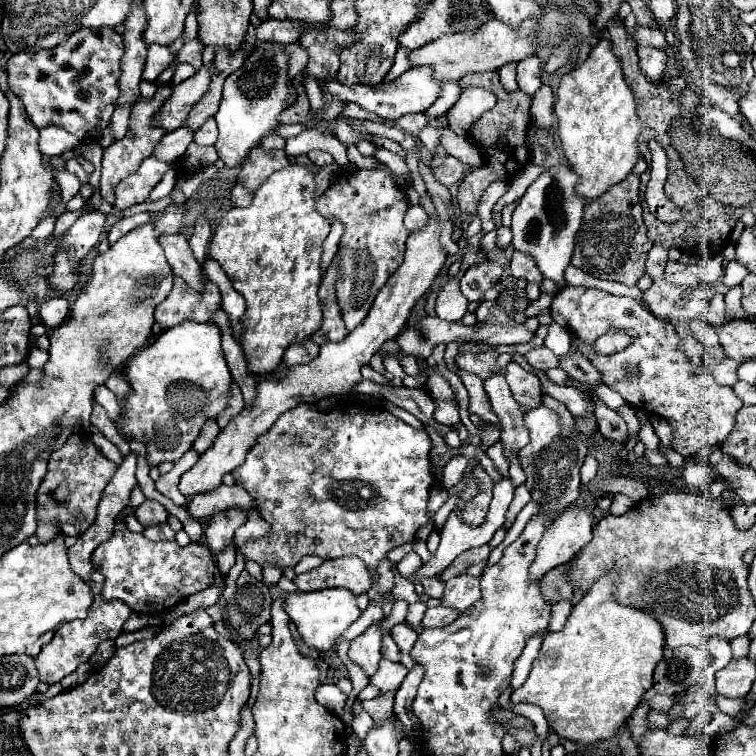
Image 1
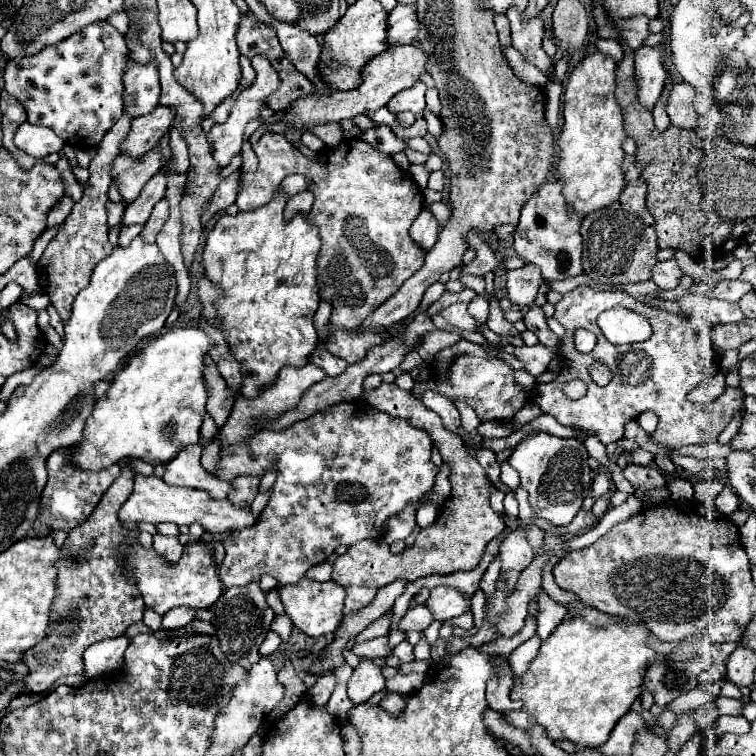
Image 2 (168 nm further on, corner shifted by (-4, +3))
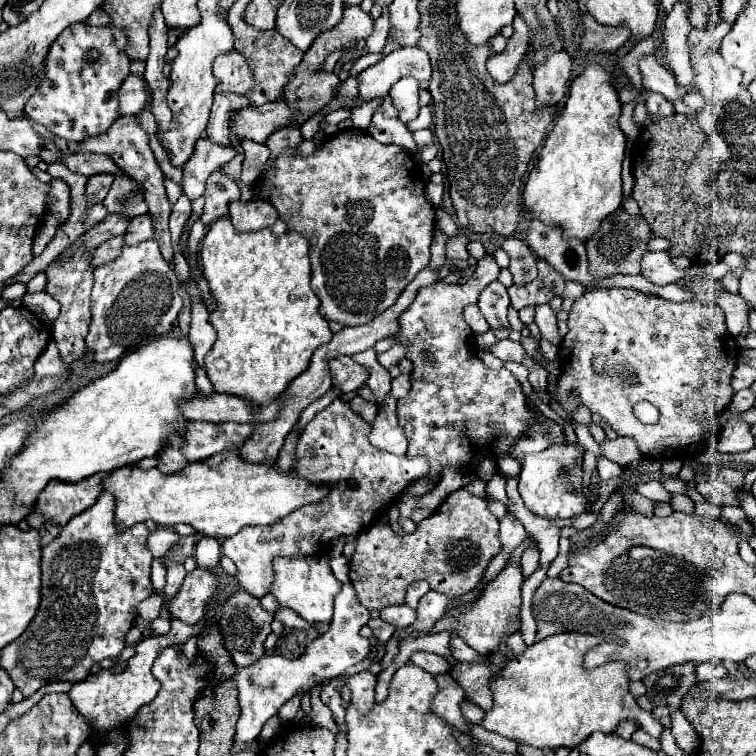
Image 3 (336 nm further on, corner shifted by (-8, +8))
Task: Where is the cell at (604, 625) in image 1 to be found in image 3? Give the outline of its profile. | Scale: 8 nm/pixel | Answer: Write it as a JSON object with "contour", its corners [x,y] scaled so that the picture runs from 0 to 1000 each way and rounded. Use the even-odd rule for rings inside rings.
{"contour":[[[746,836],[733,839],[722,847],[714,847],[704,854],[698,854],[688,868],[680,868],[669,876],[669,884],[664,889],[656,889],[648,897],[648,913],[651,913],[651,937],[643,942],[638,960],[648,968],[656,968],[667,976],[675,976],[688,984],[698,984],[706,989],[759,989],[770,984],[778,974],[786,968],[810,971],[823,952],[841,952],[847,962],[860,974],[873,978],[877,960],[862,947],[862,943],[847,939],[841,931],[841,923],[831,913],[831,894],[823,876],[807,876],[796,878],[794,884],[772,886],[770,870],[772,865],[786,854],[796,849],[796,841],[786,839],[765,839],[765,836]]]}

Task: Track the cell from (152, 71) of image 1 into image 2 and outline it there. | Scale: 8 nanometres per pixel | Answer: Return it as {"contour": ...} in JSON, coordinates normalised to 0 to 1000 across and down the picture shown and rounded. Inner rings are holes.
{"contour":[[[209,83],[175,86],[164,99],[164,142],[175,155],[193,152],[206,144],[212,131]]]}

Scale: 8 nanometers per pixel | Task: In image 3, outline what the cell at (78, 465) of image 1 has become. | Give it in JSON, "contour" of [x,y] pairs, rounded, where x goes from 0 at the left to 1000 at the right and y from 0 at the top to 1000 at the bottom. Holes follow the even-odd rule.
{"contour":[[[124,627],[98,640],[69,635],[50,656],[48,672],[34,685],[34,690],[40,698],[61,698],[69,709],[77,709],[95,683],[111,677],[127,664],[135,651],[132,640],[140,630],[143,627]]]}

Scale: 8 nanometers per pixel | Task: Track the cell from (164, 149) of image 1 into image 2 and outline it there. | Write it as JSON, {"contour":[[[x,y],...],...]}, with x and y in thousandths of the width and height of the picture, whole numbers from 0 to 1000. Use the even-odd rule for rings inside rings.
{"contour":[[[206,194],[198,202],[193,202],[190,208],[175,210],[165,202],[156,205],[156,210],[151,210],[151,221],[148,221],[148,234],[156,237],[159,245],[159,255],[164,261],[167,269],[177,266],[188,250],[188,245],[209,229],[209,224],[214,221],[214,197]]]}

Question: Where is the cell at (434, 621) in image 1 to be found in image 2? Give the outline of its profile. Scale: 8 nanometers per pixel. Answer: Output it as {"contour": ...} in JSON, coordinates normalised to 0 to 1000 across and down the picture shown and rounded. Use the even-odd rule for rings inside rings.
{"contour":[[[553,800],[553,803],[542,806],[542,808],[532,816],[529,832],[532,832],[532,835],[540,835],[540,832],[561,835],[571,821],[574,821],[574,813],[569,811],[569,806],[563,806],[563,800]]]}

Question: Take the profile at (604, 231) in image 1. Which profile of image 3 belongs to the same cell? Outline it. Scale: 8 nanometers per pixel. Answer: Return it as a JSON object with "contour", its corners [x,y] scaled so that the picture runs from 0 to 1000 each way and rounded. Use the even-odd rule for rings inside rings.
{"contour":[[[825,275],[815,278],[796,294],[794,304],[775,320],[780,362],[788,368],[804,368],[812,362],[847,362],[847,344],[857,331],[854,323],[860,312],[862,304],[849,286],[836,288]]]}

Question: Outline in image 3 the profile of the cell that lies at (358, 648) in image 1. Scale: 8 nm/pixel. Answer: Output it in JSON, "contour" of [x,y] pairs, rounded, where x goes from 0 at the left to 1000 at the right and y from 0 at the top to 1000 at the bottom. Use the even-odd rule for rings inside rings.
{"contour":[[[487,886],[468,892],[458,899],[458,907],[466,913],[466,931],[476,942],[489,942],[495,934],[495,907],[497,907],[497,894],[489,892]]]}

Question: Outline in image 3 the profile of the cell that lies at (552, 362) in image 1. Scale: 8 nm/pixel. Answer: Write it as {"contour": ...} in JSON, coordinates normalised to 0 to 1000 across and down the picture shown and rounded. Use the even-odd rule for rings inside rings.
{"contour":[[[659,450],[653,458],[648,458],[648,466],[661,474],[661,476],[680,476],[680,479],[690,479],[693,474],[693,460],[688,452],[677,452],[677,450]]]}

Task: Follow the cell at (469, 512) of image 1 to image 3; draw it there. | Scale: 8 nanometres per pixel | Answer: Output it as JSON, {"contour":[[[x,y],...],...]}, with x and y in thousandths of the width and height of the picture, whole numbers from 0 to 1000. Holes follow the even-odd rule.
{"contour":[[[616,648],[598,651],[579,675],[553,690],[548,706],[526,709],[513,693],[492,693],[484,704],[474,706],[471,717],[462,766],[476,799],[487,807],[534,799],[534,780],[550,767],[563,767],[571,780],[606,791],[635,772],[648,741],[664,728],[659,685],[646,677],[643,661]]]}

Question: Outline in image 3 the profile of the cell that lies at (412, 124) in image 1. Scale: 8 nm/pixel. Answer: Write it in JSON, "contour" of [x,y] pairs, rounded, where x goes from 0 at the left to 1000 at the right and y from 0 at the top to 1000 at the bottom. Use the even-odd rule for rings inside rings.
{"contour":[[[508,127],[505,140],[495,146],[492,167],[484,175],[492,177],[492,183],[503,190],[526,190],[540,201],[548,201],[550,196],[545,177],[540,175],[537,164],[526,159],[526,146],[519,140],[513,127]]]}

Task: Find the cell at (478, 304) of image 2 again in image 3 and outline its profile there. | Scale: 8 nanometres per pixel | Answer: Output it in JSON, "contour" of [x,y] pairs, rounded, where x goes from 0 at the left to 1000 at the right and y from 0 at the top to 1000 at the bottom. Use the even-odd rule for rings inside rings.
{"contour":[[[651,373],[635,389],[635,397],[632,397],[632,407],[638,410],[640,421],[648,429],[648,437],[653,439],[653,444],[659,450],[672,447],[672,442],[677,439],[677,434],[672,429],[672,421],[669,421],[672,405],[675,405],[675,394],[672,394],[669,381],[661,373]]]}

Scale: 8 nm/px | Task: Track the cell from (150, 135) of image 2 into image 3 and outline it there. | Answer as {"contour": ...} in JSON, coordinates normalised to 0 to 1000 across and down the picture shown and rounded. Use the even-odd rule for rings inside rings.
{"contour":[[[159,153],[140,175],[122,180],[119,185],[108,185],[108,198],[111,201],[124,201],[124,204],[140,204],[151,212],[151,217],[156,217],[156,222],[161,222],[161,228],[169,228],[185,246],[190,246],[193,251],[193,270],[198,275],[198,286],[204,286],[204,315],[212,323],[212,333],[217,339],[217,344],[225,349],[225,354],[230,354],[230,328],[225,320],[225,304],[222,304],[222,286],[225,286],[225,267],[220,262],[220,251],[217,251],[217,230],[212,225],[212,220],[204,212],[204,201],[198,198],[196,190],[196,177],[177,161],[177,153]]]}

